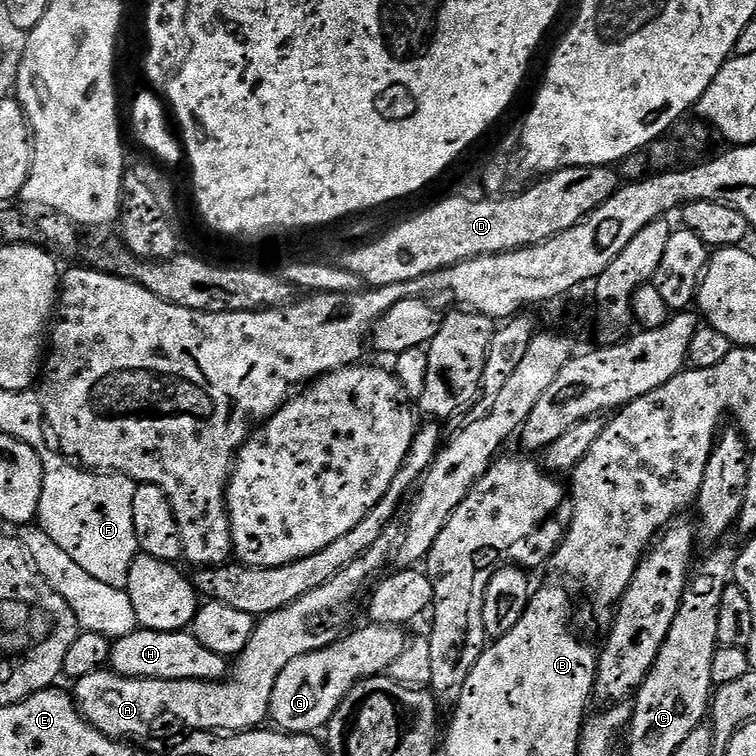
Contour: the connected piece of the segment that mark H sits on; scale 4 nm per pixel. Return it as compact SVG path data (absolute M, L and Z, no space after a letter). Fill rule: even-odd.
M138 628L135 632L123 633L112 643L109 667L122 677L137 680L198 680L219 683L227 679L230 664L227 657L218 655L198 642L191 631L150 631Z

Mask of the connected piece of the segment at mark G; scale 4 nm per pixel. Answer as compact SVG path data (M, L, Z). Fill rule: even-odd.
M369 623L368 628L360 628L348 637L337 638L327 648L302 654L302 658L294 658L282 674L278 674L278 682L274 682L274 694L270 698L270 720L279 731L289 734L316 734L327 725L328 720L338 710L339 704L350 694L350 690L359 680L369 679L387 673L392 663L404 653L406 639L399 627Z

